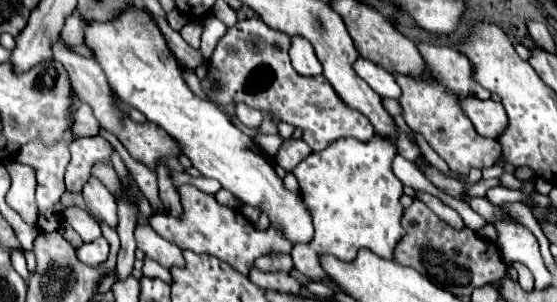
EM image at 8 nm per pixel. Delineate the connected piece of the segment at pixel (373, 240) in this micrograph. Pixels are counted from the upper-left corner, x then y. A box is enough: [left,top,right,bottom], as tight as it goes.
[292,135,406,281]

